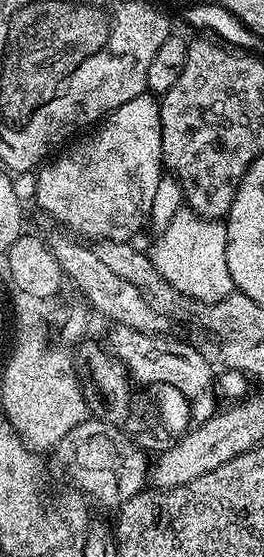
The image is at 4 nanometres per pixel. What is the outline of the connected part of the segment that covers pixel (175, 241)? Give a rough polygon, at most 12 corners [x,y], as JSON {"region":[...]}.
{"region":[[183,206],[149,250],[183,296],[235,290],[227,226]]}

